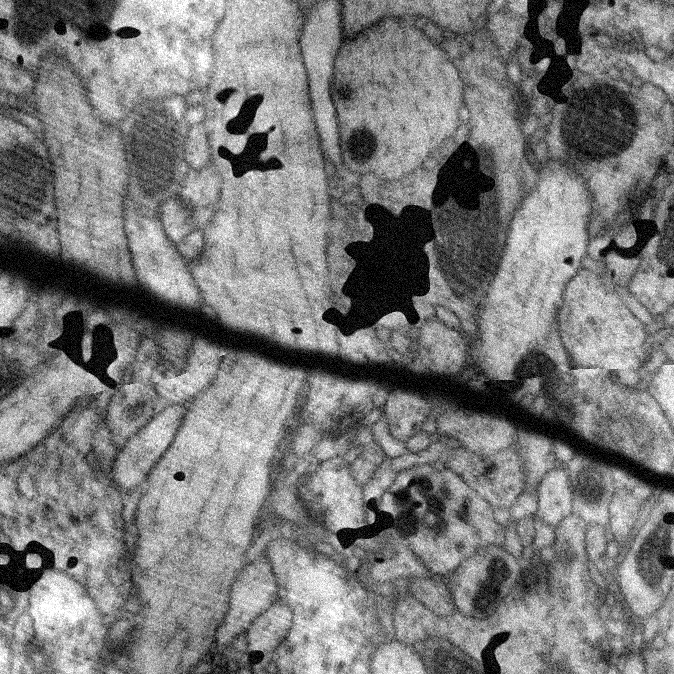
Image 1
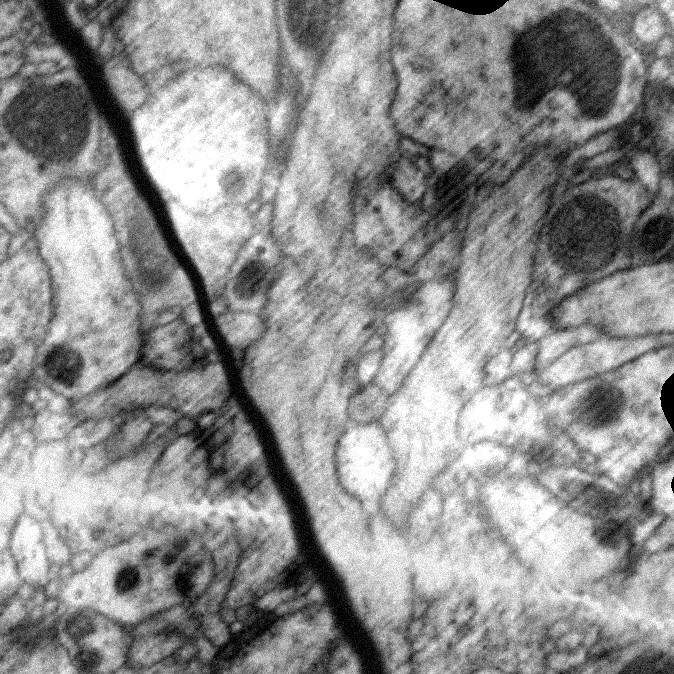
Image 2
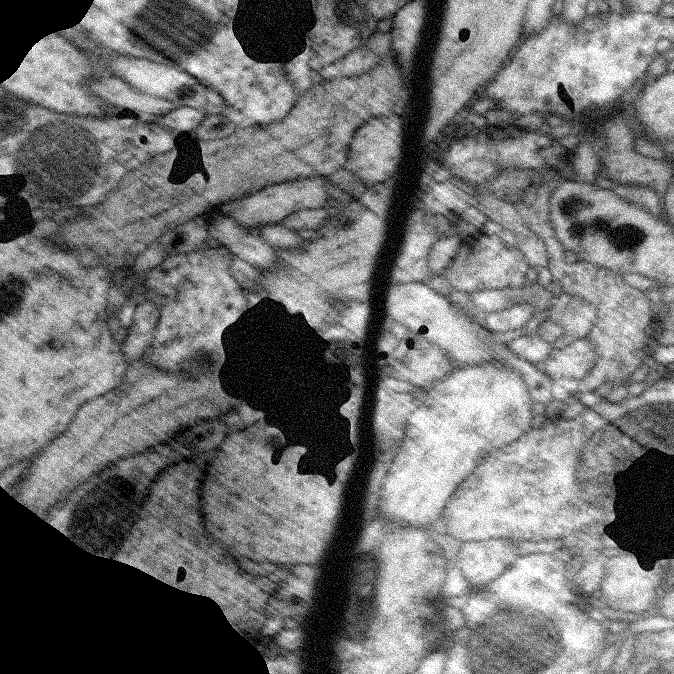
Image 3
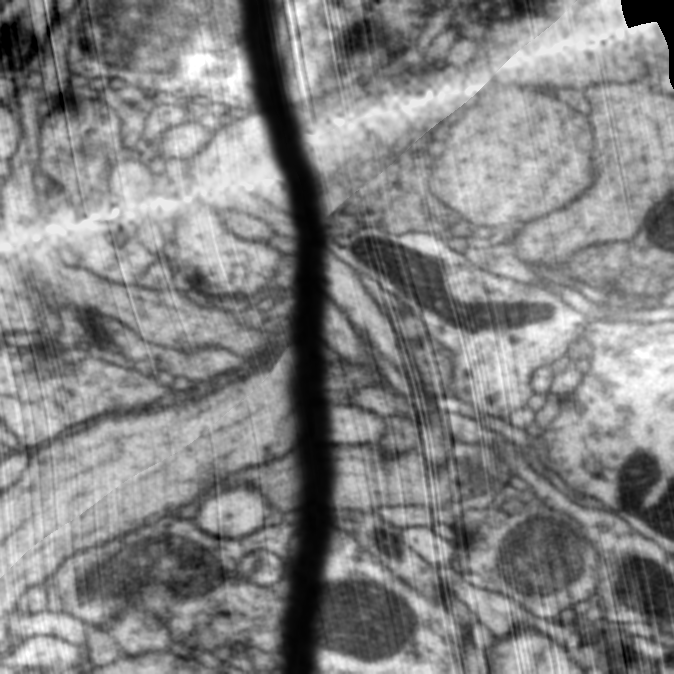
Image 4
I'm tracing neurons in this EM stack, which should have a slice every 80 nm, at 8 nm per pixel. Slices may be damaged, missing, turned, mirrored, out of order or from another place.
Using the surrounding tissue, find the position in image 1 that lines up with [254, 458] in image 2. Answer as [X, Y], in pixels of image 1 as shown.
[340, 397]

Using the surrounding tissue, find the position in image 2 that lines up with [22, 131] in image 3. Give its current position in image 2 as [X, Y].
[633, 237]

